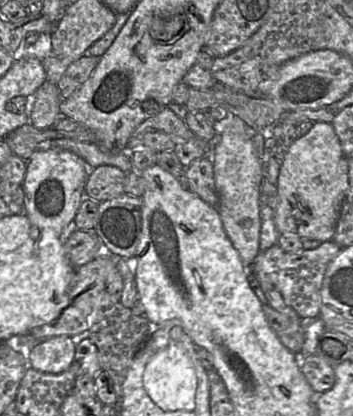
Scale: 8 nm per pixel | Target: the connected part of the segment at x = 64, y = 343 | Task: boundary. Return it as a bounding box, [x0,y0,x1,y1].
[28,336,76,373]

